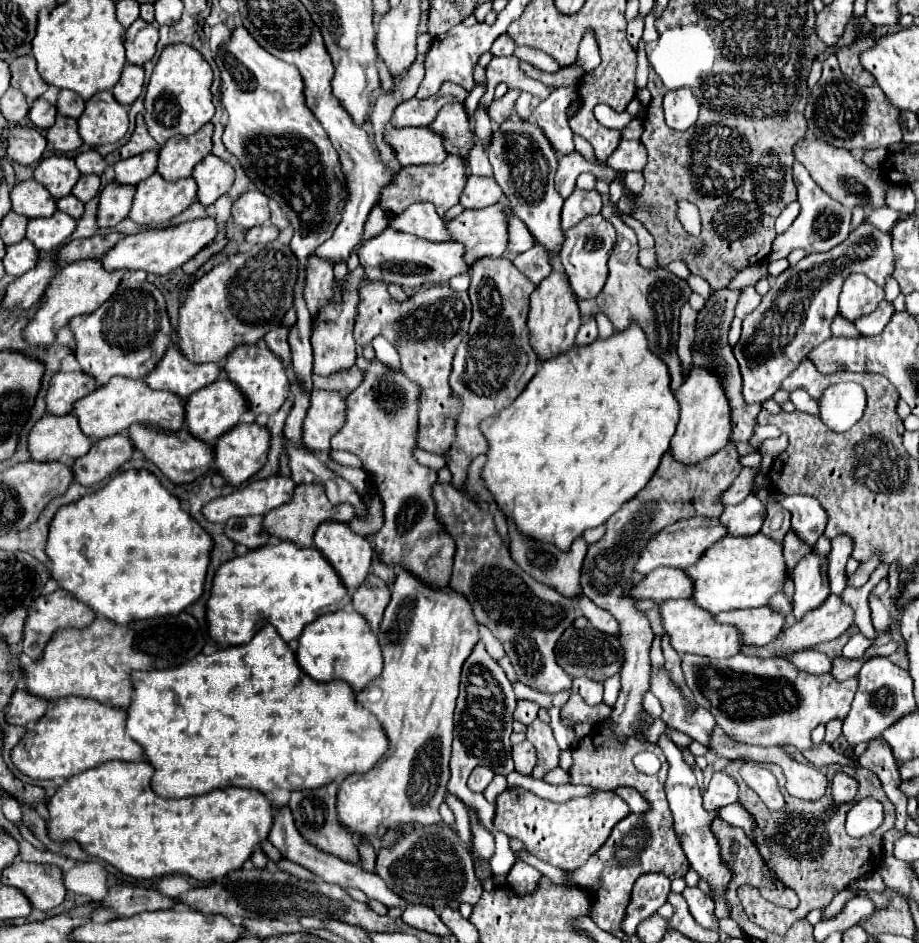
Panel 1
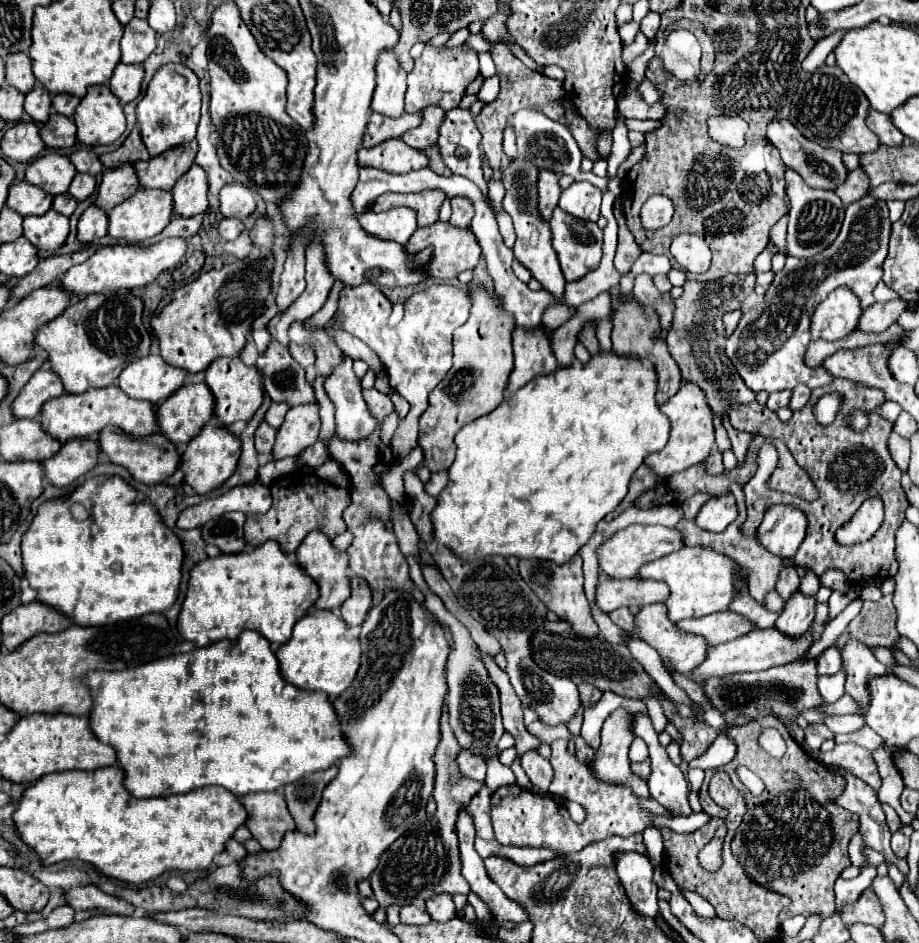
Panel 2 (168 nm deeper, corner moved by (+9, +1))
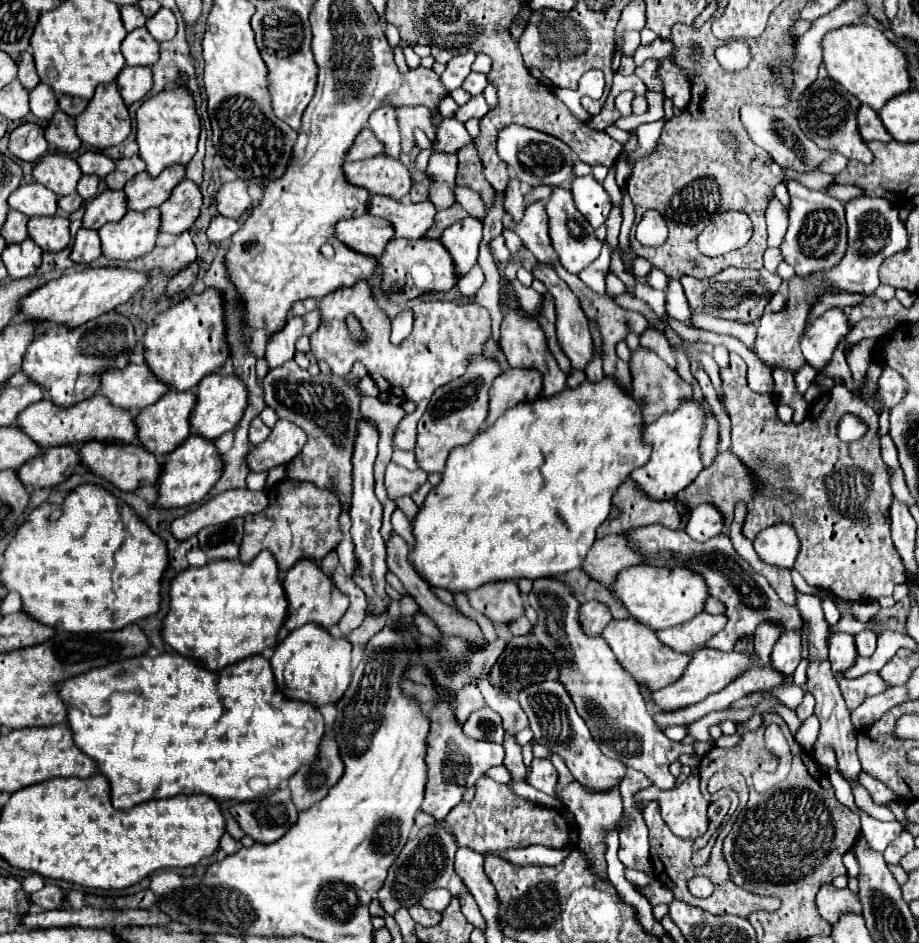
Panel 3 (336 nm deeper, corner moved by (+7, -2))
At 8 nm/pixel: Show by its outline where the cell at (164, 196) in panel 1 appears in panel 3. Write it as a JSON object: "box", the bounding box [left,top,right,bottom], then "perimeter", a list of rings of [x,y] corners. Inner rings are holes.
{"box":[99,209,159,261],"perimeter":[[[147,209],[147,211],[127,211],[125,217],[117,223],[109,223],[105,227],[99,229],[99,237],[101,237],[101,249],[103,255],[107,259],[115,259],[115,261],[131,261],[137,259],[145,253],[149,253],[155,247],[157,235],[159,235],[159,209]]]}

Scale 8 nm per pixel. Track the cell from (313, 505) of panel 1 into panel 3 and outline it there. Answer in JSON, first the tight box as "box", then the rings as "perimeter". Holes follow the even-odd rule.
{"box":[241,481,341,573],"perimeter":[[[281,481],[267,491],[269,505],[265,513],[245,517],[245,537],[241,545],[241,563],[249,563],[261,551],[271,551],[281,573],[289,571],[297,561],[321,559],[341,541],[339,529],[339,499],[337,495],[317,489],[309,481]]]}

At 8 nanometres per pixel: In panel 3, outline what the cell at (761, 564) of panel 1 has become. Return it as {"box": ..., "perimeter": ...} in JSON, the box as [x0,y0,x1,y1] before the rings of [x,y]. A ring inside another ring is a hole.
{"box":[613,565,709,631],"perimeter":[[[645,565],[623,569],[617,575],[617,581],[613,583],[613,595],[615,601],[629,613],[631,619],[649,625],[655,631],[669,629],[689,621],[691,617],[703,611],[703,601],[709,597],[707,585],[703,577],[699,577],[697,573],[683,567],[665,569],[665,567],[645,567]]]}

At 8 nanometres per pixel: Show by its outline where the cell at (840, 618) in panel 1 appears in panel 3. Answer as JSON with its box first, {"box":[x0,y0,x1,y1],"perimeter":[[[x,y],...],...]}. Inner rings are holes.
{"box":[651,649,755,711],"perimeter":[[[701,649],[693,655],[693,659],[689,661],[685,673],[669,687],[659,689],[651,695],[653,703],[661,709],[661,711],[675,711],[675,709],[683,709],[689,707],[693,703],[703,701],[707,695],[721,691],[723,687],[727,687],[733,679],[737,679],[747,667],[755,665],[755,655],[751,659],[747,659],[745,655],[733,651],[733,653],[723,653],[723,651],[715,651],[715,649]]]}

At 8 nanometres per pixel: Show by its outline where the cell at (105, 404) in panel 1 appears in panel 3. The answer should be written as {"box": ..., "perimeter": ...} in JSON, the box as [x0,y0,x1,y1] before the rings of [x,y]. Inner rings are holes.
{"box":[15,395,137,449],"perimeter":[[[93,395],[77,405],[71,405],[69,409],[59,409],[57,405],[49,403],[49,399],[41,399],[17,415],[15,427],[21,429],[43,449],[55,445],[77,447],[87,441],[107,441],[119,445],[137,443],[137,427],[133,421],[133,413],[113,407],[103,395]]]}

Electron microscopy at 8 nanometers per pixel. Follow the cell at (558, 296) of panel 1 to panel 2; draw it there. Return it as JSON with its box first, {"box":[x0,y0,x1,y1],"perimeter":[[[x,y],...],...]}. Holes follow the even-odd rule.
{"box":[507,326,557,396],"perimeter":[[[539,326],[539,330],[515,330],[513,352],[515,368],[509,378],[507,396],[525,386],[531,378],[549,374],[557,368],[557,358],[553,354],[551,338],[547,336],[545,326]]]}

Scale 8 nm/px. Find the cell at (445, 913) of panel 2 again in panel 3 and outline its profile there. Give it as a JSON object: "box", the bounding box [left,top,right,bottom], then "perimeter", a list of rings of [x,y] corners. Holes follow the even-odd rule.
{"box":[419,889,451,911],"perimeter":[[[429,889],[427,893],[423,893],[423,897],[419,899],[419,903],[425,909],[433,909],[433,911],[443,911],[449,905],[451,893],[447,889]]]}

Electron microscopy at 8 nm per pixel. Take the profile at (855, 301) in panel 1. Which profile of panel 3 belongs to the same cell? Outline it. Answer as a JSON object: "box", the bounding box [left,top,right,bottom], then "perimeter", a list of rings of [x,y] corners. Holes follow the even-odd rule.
{"box":[801,309,849,371],"perimeter":[[[843,309],[825,311],[801,339],[801,353],[807,365],[817,371],[823,371],[823,367],[831,361],[839,339],[849,331],[847,317],[841,311]]]}

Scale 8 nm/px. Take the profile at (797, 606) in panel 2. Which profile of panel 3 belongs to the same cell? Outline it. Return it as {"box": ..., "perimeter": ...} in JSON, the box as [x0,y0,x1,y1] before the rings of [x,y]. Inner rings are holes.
{"box":[771,631,801,677],"perimeter":[[[785,631],[781,633],[775,649],[771,653],[771,665],[781,675],[789,677],[797,669],[801,661],[801,633],[799,631]]]}

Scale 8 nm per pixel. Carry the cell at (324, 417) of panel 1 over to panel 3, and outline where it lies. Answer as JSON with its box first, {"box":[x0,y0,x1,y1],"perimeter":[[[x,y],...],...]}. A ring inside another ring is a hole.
{"box":[245,419,305,471],"perimeter":[[[279,419],[271,435],[261,445],[253,447],[245,461],[249,471],[269,471],[297,457],[303,445],[305,445],[305,431],[293,425],[291,421]]]}

